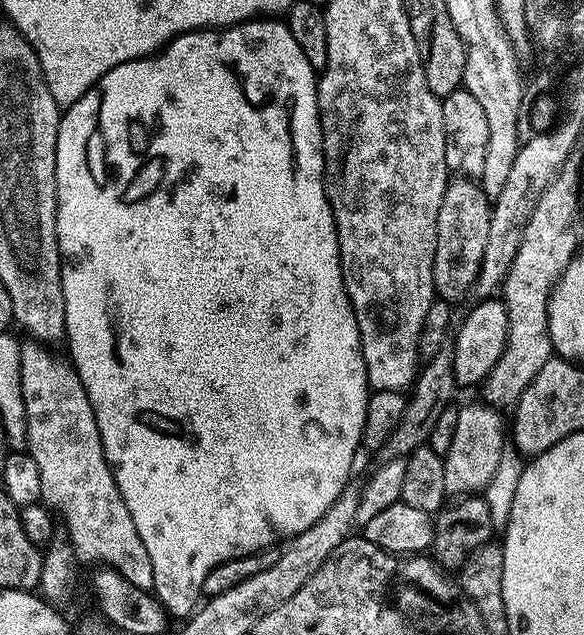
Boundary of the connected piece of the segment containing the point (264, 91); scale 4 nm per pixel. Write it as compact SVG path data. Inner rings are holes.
M251 19L236 25L222 28L199 29L193 33L181 33L161 51L149 56L140 57L137 61L120 63L112 67L102 76L94 88L76 103L72 103L61 114L58 123L58 138L56 139L56 195L58 196L58 245L61 253L61 273L66 312L66 330L64 341L70 344L69 360L78 373L80 383L84 383L84 391L88 395L88 403L92 403L92 411L96 419L96 427L100 431L100 443L114 476L116 487L120 491L120 499L124 499L124 507L128 507L128 515L132 515L132 523L136 523L136 531L140 531L140 543L148 551L148 559L152 559L152 579L155 597L162 602L171 618L186 619L195 612L194 600L202 593L204 579L208 579L208 571L212 567L220 567L220 563L228 563L232 559L247 557L250 553L258 553L262 549L271 548L274 541L289 542L291 537L298 537L308 531L336 503L340 491L351 484L350 472L354 469L354 456L358 453L358 445L363 444L362 432L366 422L366 404L370 402L372 390L370 381L366 378L364 355L360 343L360 331L354 318L354 308L346 294L342 278L342 260L338 254L338 228L334 222L334 213L330 209L330 201L326 198L326 157L322 154L322 124L318 118L318 86L316 71L304 59L304 51L292 39L289 24L282 25L278 19Z

